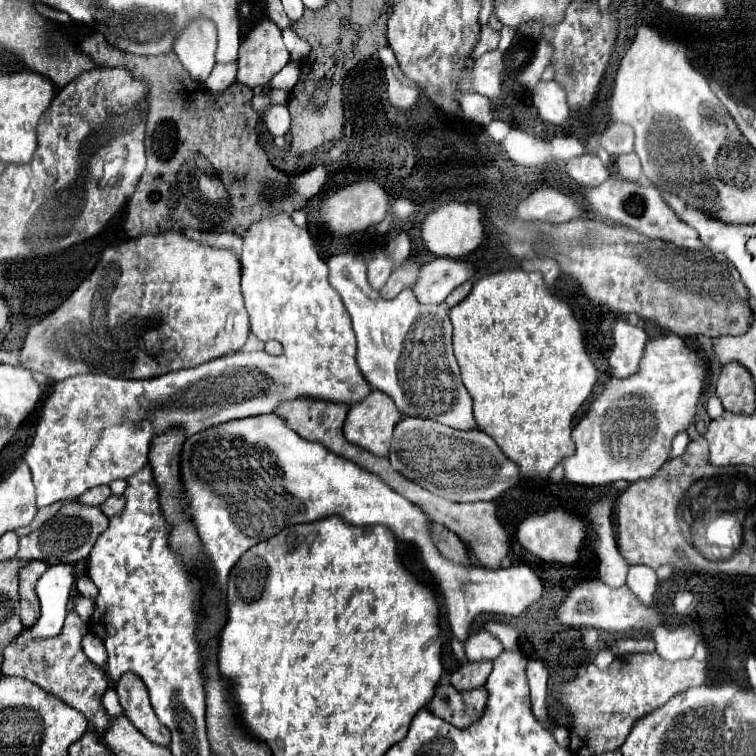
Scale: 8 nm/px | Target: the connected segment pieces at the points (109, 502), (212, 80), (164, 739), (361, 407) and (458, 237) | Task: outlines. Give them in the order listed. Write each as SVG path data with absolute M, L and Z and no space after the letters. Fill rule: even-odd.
M109 496L99 508L105 516L113 516L113 514L119 514L123 510L123 506L125 506L123 500L125 500L123 496Z
M237 62L215 64L209 78L203 82L203 88L209 90L211 98L217 98L223 90L227 90L235 82L235 76L237 76Z
M123 674L115 690L119 694L119 702L123 706L125 716L135 724L135 728L151 742L167 746L171 738L169 730L157 720L149 702L147 686L141 682L141 678L137 678L135 674Z
M371 390L369 396L349 408L343 434L351 444L357 444L377 456L387 456L393 426L399 418L401 412L395 408L393 400L387 394Z
M447 202L441 204L437 210L425 216L423 220L423 240L427 248L435 256L447 256L447 258L459 258L473 252L481 240L483 240L483 212L477 204L465 204L465 202Z

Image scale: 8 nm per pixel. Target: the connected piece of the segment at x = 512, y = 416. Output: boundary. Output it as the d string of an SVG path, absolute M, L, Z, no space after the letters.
M521 268L481 276L469 296L449 310L453 350L461 368L461 380L473 398L477 426L519 466L523 478L547 478L563 458L575 452L571 420L597 382L597 370L585 352L581 328L570 306L553 296L537 276L541 274Z

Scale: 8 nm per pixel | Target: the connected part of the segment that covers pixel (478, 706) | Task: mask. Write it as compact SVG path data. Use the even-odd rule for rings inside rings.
M437 684L433 698L427 704L427 710L435 716L451 722L457 728L465 728L467 724L481 718L487 702L487 690L455 690L451 684Z

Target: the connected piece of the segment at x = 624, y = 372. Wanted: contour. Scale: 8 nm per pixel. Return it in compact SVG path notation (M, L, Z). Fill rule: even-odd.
M617 314L617 324L613 326L613 340L615 346L609 356L609 374L615 378L635 374L647 344L645 330L639 326L631 326L623 314Z

